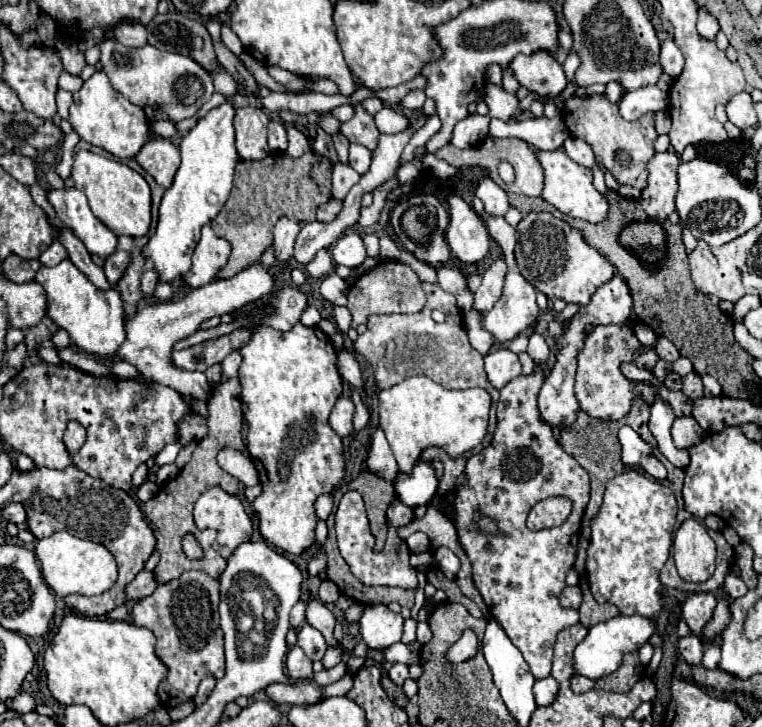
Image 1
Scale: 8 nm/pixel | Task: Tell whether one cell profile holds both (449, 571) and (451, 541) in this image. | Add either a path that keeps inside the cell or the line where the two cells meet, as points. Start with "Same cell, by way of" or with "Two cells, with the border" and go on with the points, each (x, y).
Two cells, with the border (434, 553), (439, 546), (447, 546), (447, 548), (453, 550), (460, 560), (458, 577)

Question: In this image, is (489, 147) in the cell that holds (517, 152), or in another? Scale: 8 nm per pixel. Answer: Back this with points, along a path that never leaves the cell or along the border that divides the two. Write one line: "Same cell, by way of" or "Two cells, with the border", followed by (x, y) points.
Same cell, by way of (503, 150)

